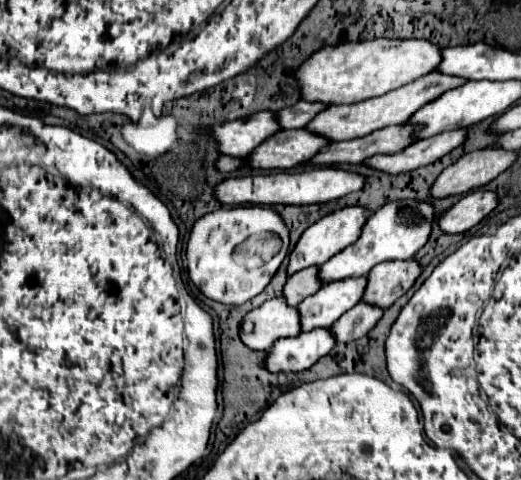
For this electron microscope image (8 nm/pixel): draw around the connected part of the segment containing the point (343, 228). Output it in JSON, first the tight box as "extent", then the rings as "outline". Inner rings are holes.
{"extent":[287,205,369,275],"outline":[[[351,205],[351,207],[343,207],[343,209],[337,209],[329,215],[325,215],[323,219],[319,219],[317,223],[313,223],[299,239],[297,247],[293,249],[293,253],[289,255],[289,269],[287,273],[293,275],[295,271],[301,271],[305,267],[311,267],[311,265],[321,265],[325,263],[331,255],[343,251],[347,245],[355,243],[363,231],[363,225],[367,223],[367,213],[369,209],[367,207],[361,207],[361,205]]]}

